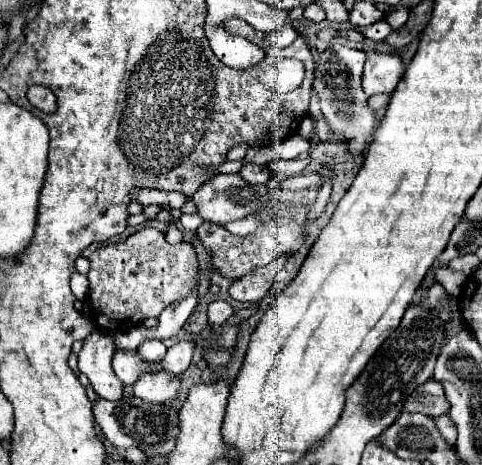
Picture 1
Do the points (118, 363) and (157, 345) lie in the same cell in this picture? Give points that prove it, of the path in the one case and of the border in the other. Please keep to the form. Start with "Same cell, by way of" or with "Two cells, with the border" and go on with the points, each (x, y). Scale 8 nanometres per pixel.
Two cells, with the border (138, 350), (139, 354), (144, 359), (146, 359), (146, 361), (150, 361), (152, 365)

